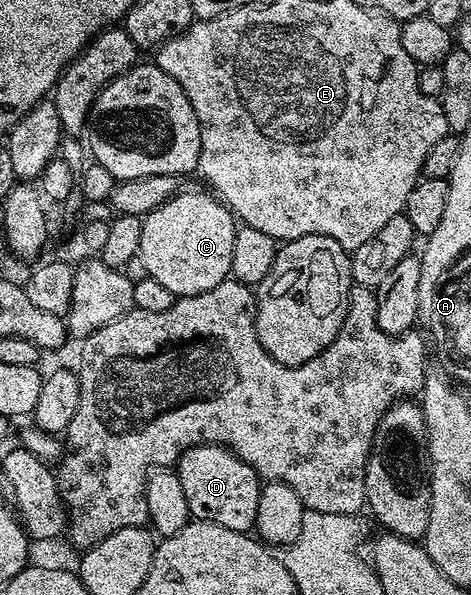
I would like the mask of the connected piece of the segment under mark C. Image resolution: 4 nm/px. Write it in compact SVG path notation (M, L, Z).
M184 189L153 213L142 216L138 255L145 261L147 278L165 285L176 297L209 293L231 274L237 220L222 199L202 190Z

